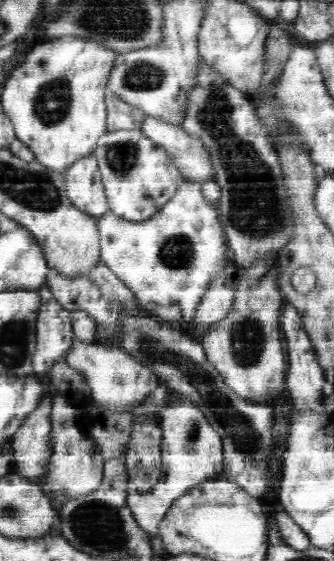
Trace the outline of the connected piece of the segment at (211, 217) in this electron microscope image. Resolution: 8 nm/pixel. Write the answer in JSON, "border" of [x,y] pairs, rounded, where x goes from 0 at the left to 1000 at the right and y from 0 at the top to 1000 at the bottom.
{"border":[[[554,324],[452,390],[398,396],[368,392],[329,374],[290,387],[299,424],[299,463],[374,510],[398,519],[401,531],[446,560],[518,574],[578,570],[593,538],[614,528],[614,517],[650,492],[683,449],[683,435],[665,399],[656,394],[644,362],[608,351],[590,324]]]}

